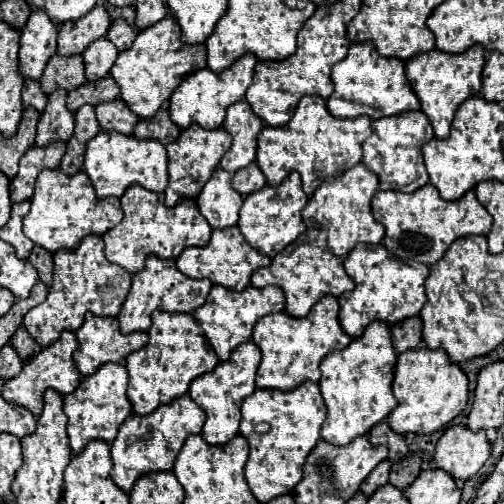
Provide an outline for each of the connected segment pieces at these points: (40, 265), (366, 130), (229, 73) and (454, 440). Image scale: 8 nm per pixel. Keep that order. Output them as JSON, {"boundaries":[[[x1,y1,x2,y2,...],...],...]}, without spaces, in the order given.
{"boundaries":[[[34,246,28,262,38,270,40,282,44,282,46,286,50,286,52,284,52,254,46,252,40,246]],[[306,96,300,100,292,120,286,126,266,126,260,132,256,164,270,186,278,186,290,172,298,172,304,192,312,196,322,182,340,176,362,160,362,142,370,132,372,120,368,116,358,116,358,120,338,120,328,114,326,100,320,96]],[[242,56,238,62,234,62,228,70,224,72,212,72,208,68,202,68,190,76,186,76,186,80,174,90,174,94,170,96,170,118,174,124,178,124,178,128,188,128,192,124,198,124,206,130,214,130,220,128,226,116,226,108,234,102,240,102,248,90,248,86,252,84,252,74,254,74,254,66,256,66,256,56]],[[450,426,436,444,434,464,454,480,468,480,484,466,488,456,490,442,486,432,474,434,466,426]]]}

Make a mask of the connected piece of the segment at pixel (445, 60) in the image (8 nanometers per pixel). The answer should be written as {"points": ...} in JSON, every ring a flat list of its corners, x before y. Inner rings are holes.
{"points":[[470,48,462,56,444,54,438,50,424,52,422,56,414,56,414,60,406,62,406,78,410,82,410,88,420,100,420,110,428,116,434,136,438,140,446,138,450,134,450,126,454,120,454,114,458,106,480,92,482,88,482,66,484,66,484,48]]}

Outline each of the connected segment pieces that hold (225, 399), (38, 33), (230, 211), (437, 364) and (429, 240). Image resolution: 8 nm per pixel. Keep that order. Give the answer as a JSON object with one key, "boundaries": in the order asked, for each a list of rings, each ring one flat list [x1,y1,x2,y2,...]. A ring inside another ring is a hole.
{"boundaries":[[[254,342,240,344,228,362,220,362,214,372,208,372,206,376,198,376,192,380,188,396,206,412,206,422,202,428,202,438,212,446,222,446,230,442,238,434,240,424,240,406,246,396,250,396,256,390,254,378,260,364,260,350]],[[32,12,26,26,20,32,18,72,24,80,38,80,44,72,50,56,56,54,56,24,46,20,46,12]],[[218,168,198,196,198,208,214,230,236,226,242,196,232,188,232,174]],[[420,348,398,356,392,392,398,400,398,406,386,418,388,426,396,434,434,434,448,426,466,408,468,378,458,364,450,364,450,360,446,360,446,352]],[[426,184,412,194,378,190,372,198,372,216,386,228,382,242,388,252,398,256,400,260,416,260,426,266,436,264,454,240,472,234,486,236,492,228,490,214,486,212,486,208,482,208,472,190,466,192,460,200,446,202,438,196,438,190,432,184]]]}

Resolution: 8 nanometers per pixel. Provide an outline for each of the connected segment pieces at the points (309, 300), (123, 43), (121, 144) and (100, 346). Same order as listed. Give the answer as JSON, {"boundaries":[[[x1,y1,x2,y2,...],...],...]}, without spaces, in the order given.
{"boundaries":[[[306,230,296,242,292,242,288,248,284,248,270,266,258,268,252,274,254,288,264,288,268,284,278,286,284,290,286,296,286,312,294,318,308,316,310,308,322,298,322,296,340,296,344,292,354,290,354,280,346,274,342,266,342,258,334,256,326,244,326,230]],[[116,20,112,22,112,26,108,28,108,34,106,38,118,48,118,52,130,48,134,44,134,38,136,38,136,32,124,22,124,20]],[[100,132,86,146,84,172,90,178,98,200,108,196,120,198,128,186,140,184,150,192,164,192,168,184,168,156,166,148,156,140,136,140,134,136,122,136,118,132]],[[86,314,84,324,76,332,76,338,78,338,78,350,74,352,74,364,82,376,94,374,102,364,122,362,130,352,136,352,148,344,146,332,136,332,132,336,124,336,118,328,116,318,98,318,98,316,94,318,90,314]]]}

